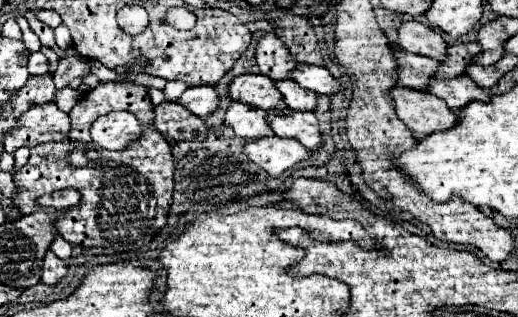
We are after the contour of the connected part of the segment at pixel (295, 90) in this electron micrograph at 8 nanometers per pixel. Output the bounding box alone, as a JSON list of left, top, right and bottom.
[276,79,318,111]

